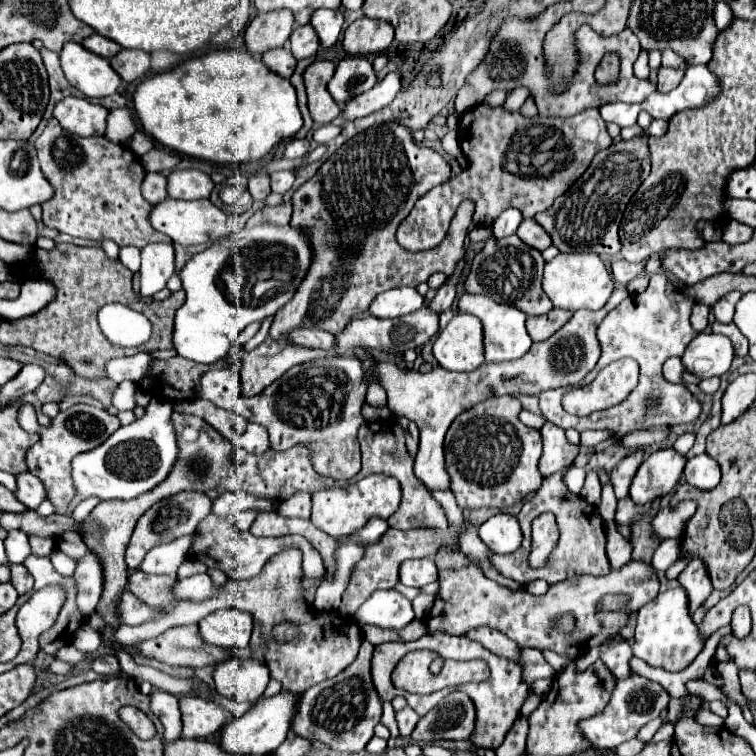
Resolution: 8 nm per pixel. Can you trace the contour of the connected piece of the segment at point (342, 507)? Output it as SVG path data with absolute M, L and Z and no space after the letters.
M373 474L367 476L359 482L347 484L347 486L335 486L327 490L319 490L313 494L313 512L311 512L311 522L327 532L329 536L343 536L343 534L353 534L361 526L367 524L369 518L381 516L389 518L401 502L401 484L397 478L387 476L387 474Z

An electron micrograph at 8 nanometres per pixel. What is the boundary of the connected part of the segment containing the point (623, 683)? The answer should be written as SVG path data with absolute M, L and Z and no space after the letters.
M631 672L627 678L617 678L617 684L615 684L615 690L611 694L607 708L603 708L603 712L593 716L593 720L581 720L579 728L581 728L581 734L593 746L617 748L619 744L635 738L639 728L645 726L649 720L659 718L661 710L667 708L667 702L669 702L669 694L661 688L661 684Z

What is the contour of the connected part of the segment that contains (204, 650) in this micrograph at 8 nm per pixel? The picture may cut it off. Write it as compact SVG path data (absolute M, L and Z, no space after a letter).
M197 624L177 626L139 644L139 652L171 666L209 666L231 658L231 650L209 646L201 640Z

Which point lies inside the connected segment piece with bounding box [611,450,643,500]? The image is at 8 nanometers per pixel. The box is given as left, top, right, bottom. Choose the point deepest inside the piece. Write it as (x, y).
(621, 477)

